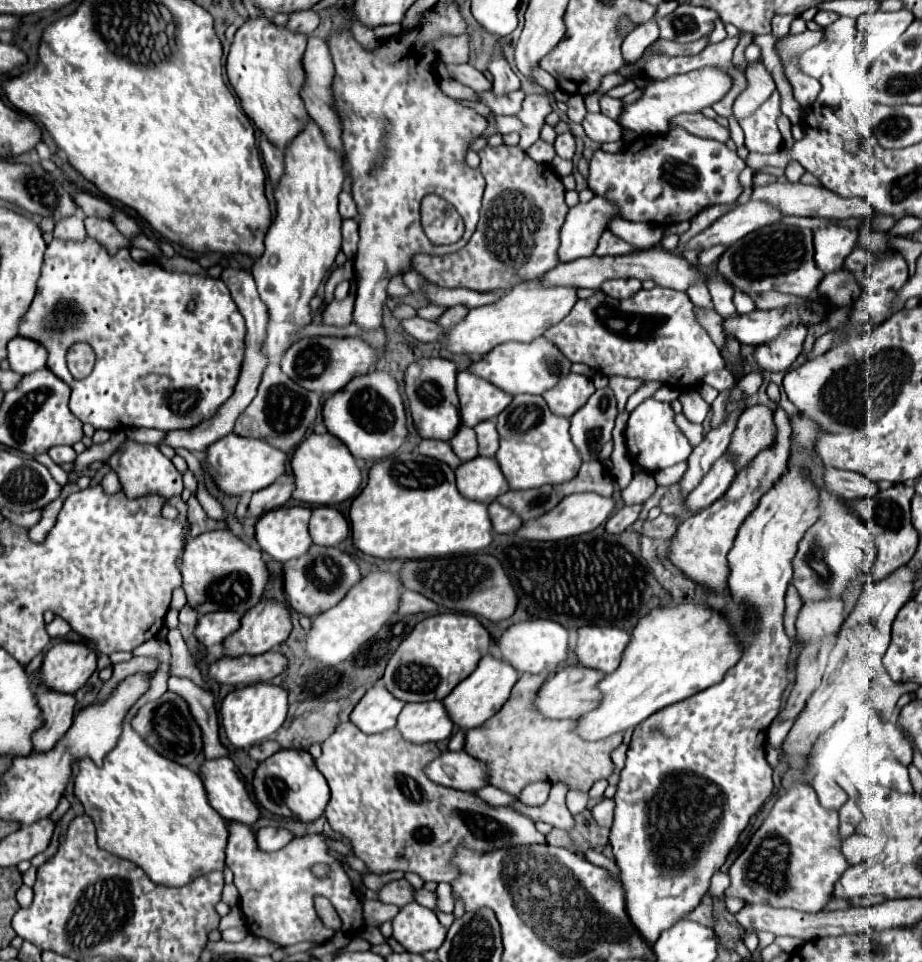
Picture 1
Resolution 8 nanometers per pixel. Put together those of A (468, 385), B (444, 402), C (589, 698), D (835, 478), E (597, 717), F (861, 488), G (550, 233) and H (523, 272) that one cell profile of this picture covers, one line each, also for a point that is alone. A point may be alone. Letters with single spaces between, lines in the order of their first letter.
A
B
C
D F
E
G H

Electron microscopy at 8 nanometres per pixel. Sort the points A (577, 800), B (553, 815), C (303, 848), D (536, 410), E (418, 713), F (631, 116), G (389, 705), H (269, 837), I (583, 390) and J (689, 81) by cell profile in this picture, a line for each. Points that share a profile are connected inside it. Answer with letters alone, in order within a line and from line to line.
A
B
C
D
E
F J
G
H
I

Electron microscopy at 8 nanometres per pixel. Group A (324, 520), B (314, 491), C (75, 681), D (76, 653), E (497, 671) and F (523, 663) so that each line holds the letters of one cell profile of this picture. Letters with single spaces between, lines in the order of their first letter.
A
B
C D
E
F

